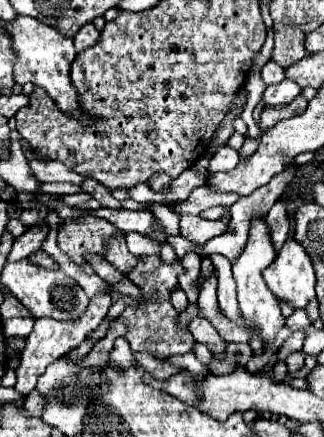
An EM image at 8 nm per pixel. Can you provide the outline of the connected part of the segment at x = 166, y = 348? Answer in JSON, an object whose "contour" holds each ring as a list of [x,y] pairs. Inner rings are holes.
{"contour":[[[159,254],[137,256],[137,266],[133,270],[129,270],[127,276],[133,284],[137,284],[141,288],[141,292],[143,292],[141,302],[137,306],[127,306],[121,312],[121,316],[109,326],[105,338],[95,342],[95,346],[91,348],[91,352],[87,354],[87,358],[83,360],[81,366],[91,366],[91,368],[103,366],[109,358],[109,350],[113,350],[115,338],[119,338],[119,336],[123,336],[131,344],[133,350],[149,352],[157,358],[169,358],[169,356],[193,352],[197,342],[195,342],[195,338],[187,326],[185,328],[179,326],[179,312],[171,304],[171,292],[179,286],[177,278],[183,272],[185,272],[185,268],[179,260],[175,260],[173,264],[165,264]]]}

